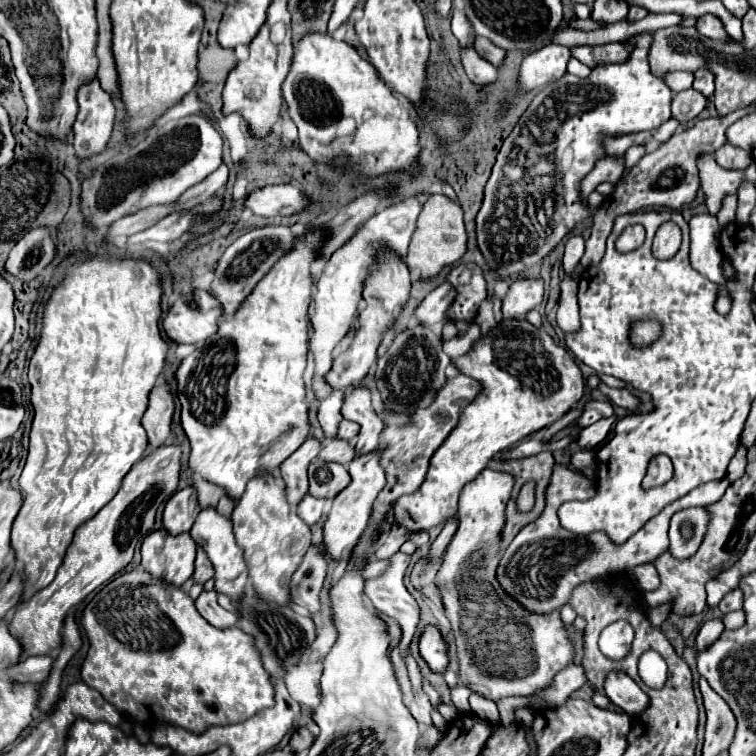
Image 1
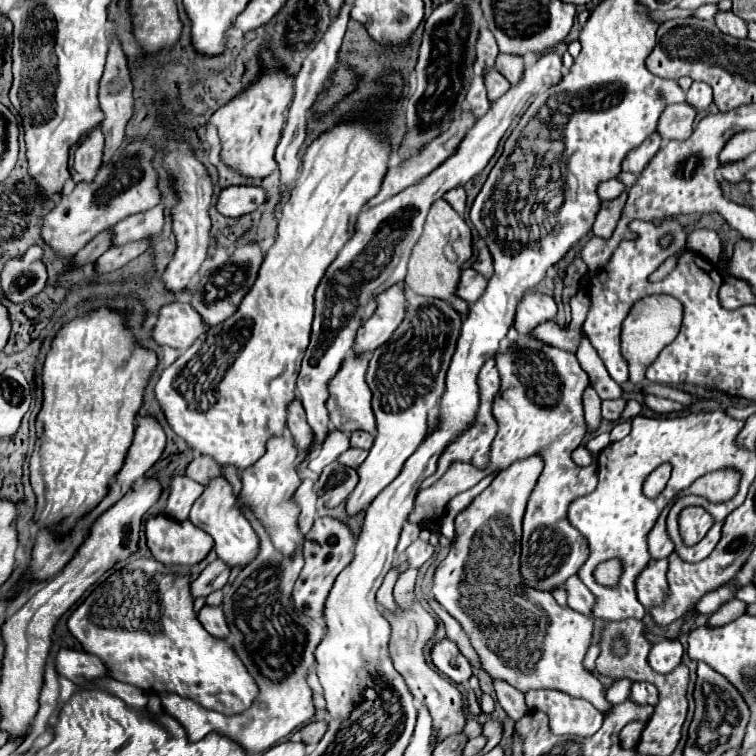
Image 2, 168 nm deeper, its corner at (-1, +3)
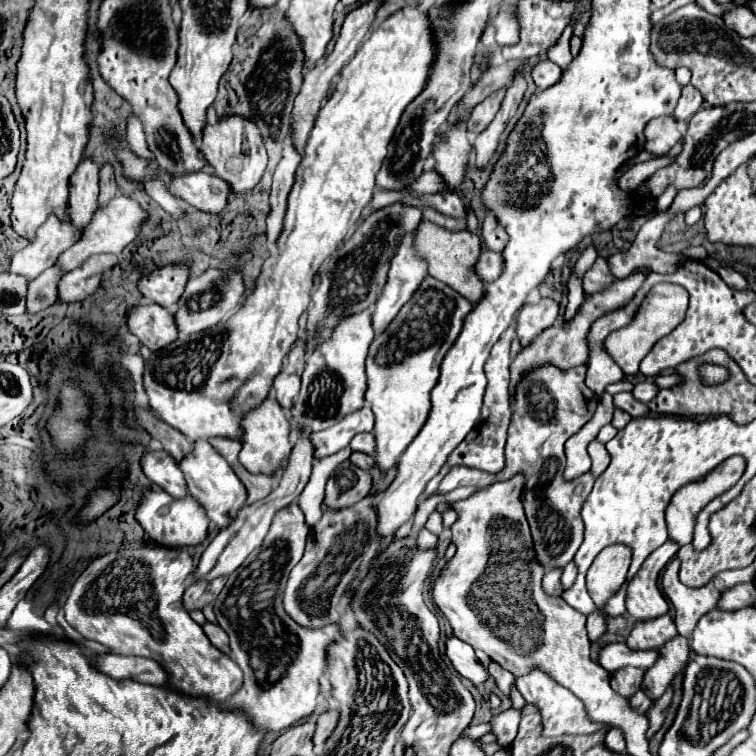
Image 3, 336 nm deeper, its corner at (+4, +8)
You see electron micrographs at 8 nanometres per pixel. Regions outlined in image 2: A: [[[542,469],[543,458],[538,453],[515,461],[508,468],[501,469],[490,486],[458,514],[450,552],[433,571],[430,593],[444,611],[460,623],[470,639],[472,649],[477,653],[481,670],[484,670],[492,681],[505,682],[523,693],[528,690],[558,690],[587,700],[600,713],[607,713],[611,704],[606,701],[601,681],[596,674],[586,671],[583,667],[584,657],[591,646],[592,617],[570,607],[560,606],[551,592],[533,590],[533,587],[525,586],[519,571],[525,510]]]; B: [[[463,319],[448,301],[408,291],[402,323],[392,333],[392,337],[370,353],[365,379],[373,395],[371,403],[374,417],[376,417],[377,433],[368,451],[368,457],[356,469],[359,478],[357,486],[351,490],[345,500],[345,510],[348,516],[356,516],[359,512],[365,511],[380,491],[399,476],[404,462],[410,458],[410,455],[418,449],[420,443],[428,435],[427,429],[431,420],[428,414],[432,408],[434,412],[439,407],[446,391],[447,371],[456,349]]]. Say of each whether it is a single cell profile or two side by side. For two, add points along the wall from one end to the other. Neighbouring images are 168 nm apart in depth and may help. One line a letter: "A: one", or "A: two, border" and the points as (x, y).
A: one
B: one

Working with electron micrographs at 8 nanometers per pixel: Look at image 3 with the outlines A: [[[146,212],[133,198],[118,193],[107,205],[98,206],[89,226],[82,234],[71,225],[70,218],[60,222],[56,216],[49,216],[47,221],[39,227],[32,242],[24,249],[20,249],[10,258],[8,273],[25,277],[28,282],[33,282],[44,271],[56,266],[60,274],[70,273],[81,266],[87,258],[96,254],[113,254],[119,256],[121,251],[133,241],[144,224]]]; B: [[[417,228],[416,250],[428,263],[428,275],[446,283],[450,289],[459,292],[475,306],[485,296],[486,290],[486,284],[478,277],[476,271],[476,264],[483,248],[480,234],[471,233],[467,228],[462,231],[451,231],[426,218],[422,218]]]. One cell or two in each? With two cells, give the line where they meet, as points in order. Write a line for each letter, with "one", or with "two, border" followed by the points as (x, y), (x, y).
A: two, border (80, 234), (79, 238), (56, 259), (55, 265)
B: one

